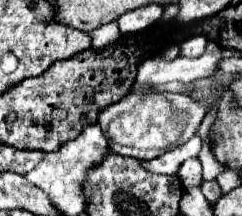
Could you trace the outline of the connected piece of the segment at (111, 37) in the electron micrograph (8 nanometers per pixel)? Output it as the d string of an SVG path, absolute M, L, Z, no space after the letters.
M107 23L107 25L101 25L97 29L97 33L93 31L91 33L93 37L93 49L101 51L101 49L107 49L107 47L113 47L113 43L117 43L121 39L121 31L117 27L117 23Z

